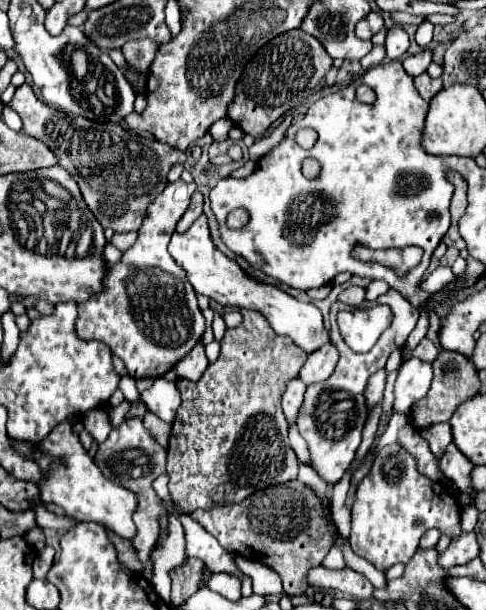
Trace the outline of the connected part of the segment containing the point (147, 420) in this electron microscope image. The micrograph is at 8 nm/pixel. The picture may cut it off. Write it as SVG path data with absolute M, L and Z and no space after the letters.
M149 410L146 412L143 418L143 423L159 445L162 447L168 447L171 424L163 422Z

